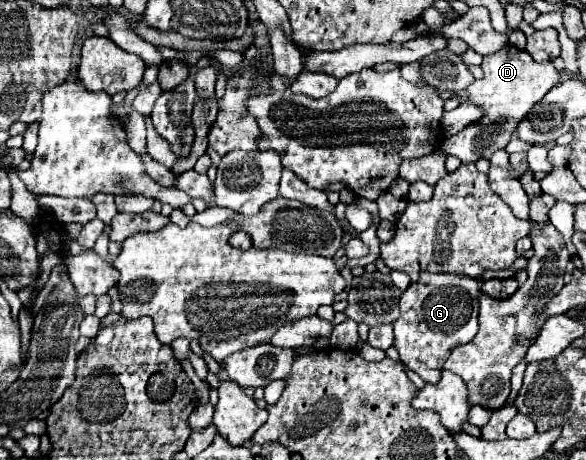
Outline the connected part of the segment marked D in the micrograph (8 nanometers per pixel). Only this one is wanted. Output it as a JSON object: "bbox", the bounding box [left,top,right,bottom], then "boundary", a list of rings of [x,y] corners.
{"bbox":[440,46,558,164],"boundary":[[[504,46],[500,52],[484,56],[482,62],[484,78],[474,80],[468,86],[468,100],[476,106],[480,106],[486,116],[472,126],[466,126],[462,132],[446,138],[440,146],[444,154],[456,156],[462,160],[462,164],[476,162],[478,158],[490,158],[494,150],[506,148],[510,142],[510,136],[514,134],[516,126],[524,120],[528,110],[544,98],[544,94],[558,84],[558,72],[552,62],[532,62],[530,54],[526,50],[518,50],[514,46]]]}

